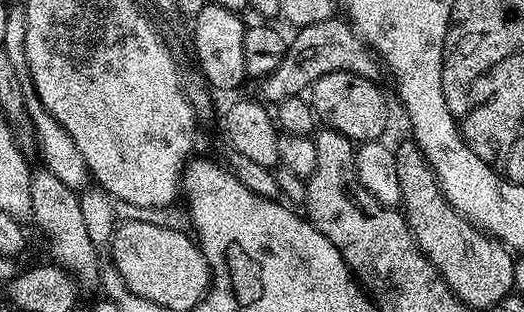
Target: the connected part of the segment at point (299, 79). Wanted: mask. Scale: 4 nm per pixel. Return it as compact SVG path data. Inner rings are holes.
M333 16L322 20L322 24L299 27L287 43L282 60L274 72L259 79L259 101L275 104L287 98L299 98L322 76L327 74L357 74L369 80L379 79L382 63L371 46L362 41L359 34L343 17Z

